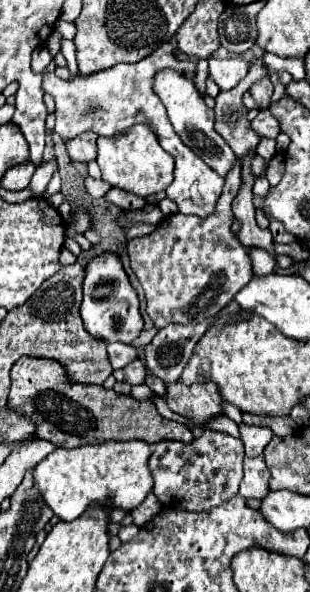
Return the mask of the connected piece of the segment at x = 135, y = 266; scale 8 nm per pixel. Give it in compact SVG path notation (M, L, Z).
M238 159L226 175L226 185L214 215L202 221L196 215L174 213L164 217L154 233L128 241L130 267L146 293L146 313L156 329L170 323L202 323L214 317L254 277L246 249L230 231L234 217L230 205L240 185L242 163Z

